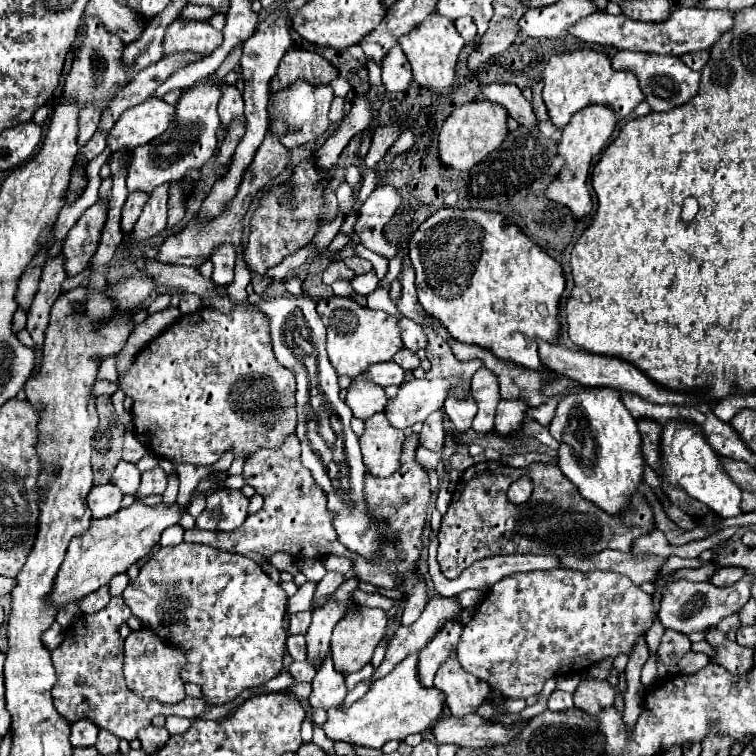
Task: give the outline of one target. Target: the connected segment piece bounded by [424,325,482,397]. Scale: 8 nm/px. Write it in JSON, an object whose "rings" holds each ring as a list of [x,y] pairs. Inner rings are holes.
{"rings":[[[432,325],[432,327],[424,327],[424,333],[428,337],[428,345],[426,345],[426,359],[430,361],[430,369],[426,371],[426,377],[462,377],[464,381],[458,387],[452,387],[448,391],[448,395],[454,397],[466,397],[470,393],[470,377],[474,375],[474,371],[478,371],[482,367],[480,359],[470,359],[470,361],[458,361],[456,355],[450,349],[450,333],[440,327],[440,325]]]}

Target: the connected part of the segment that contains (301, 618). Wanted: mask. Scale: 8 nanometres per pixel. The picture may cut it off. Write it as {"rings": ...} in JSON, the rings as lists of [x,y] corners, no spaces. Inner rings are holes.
{"rings":[[[310,611],[290,615],[290,631],[292,633],[306,633],[310,627]]]}

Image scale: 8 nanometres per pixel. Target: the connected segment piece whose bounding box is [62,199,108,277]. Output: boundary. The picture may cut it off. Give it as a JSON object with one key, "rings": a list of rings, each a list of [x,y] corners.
{"rings":[[[98,199],[80,215],[80,219],[66,235],[62,245],[66,277],[76,277],[90,267],[90,261],[98,249],[102,227],[106,223],[106,211],[106,203]]]}

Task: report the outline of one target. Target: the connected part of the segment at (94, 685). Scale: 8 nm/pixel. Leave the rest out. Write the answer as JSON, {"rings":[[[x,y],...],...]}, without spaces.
{"rings":[[[112,597],[102,611],[94,615],[82,615],[78,621],[74,621],[68,627],[64,641],[52,651],[52,665],[58,677],[56,685],[52,687],[52,699],[56,711],[70,723],[78,719],[90,719],[100,729],[108,729],[110,733],[126,741],[136,739],[138,731],[148,727],[154,715],[164,717],[180,715],[196,719],[206,709],[212,707],[206,699],[192,699],[192,697],[186,697],[182,703],[166,707],[158,701],[142,699],[126,687],[122,675],[124,639],[120,637],[118,629],[128,621],[130,615],[132,615],[130,607],[122,601],[122,597]]]}

